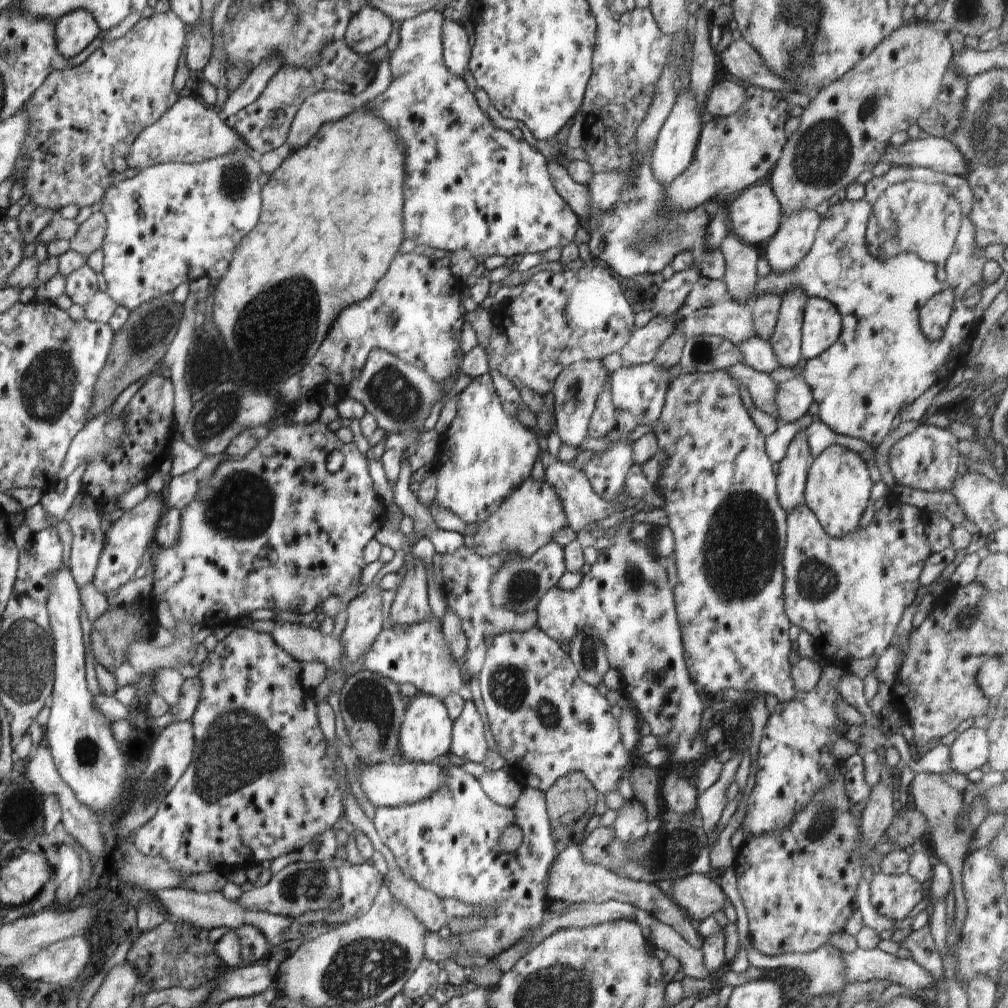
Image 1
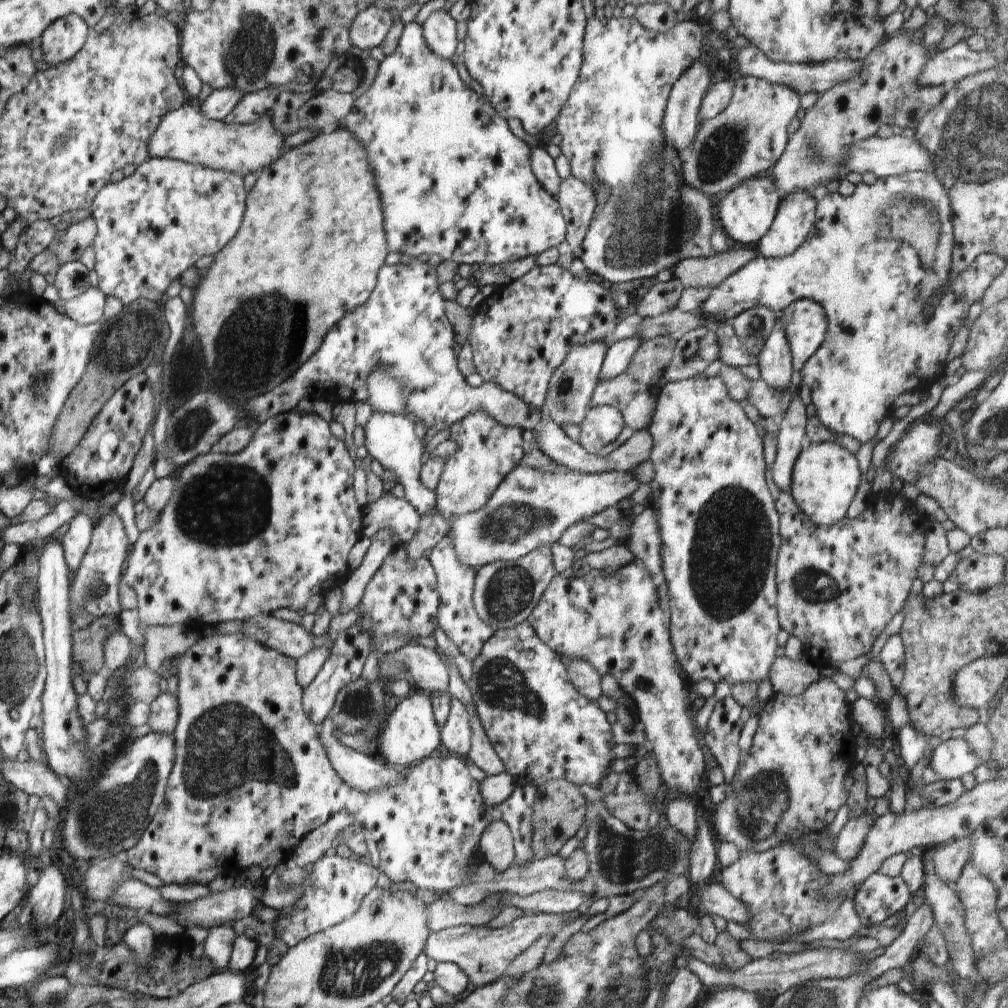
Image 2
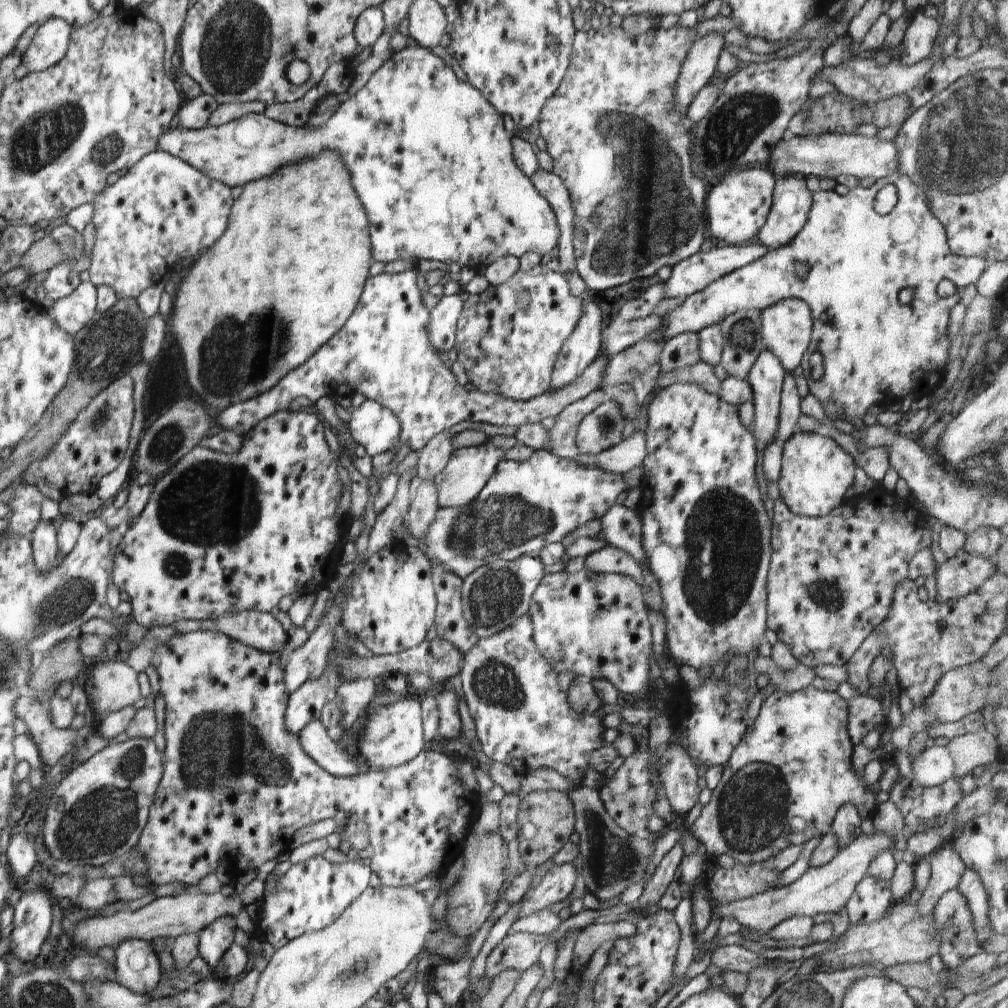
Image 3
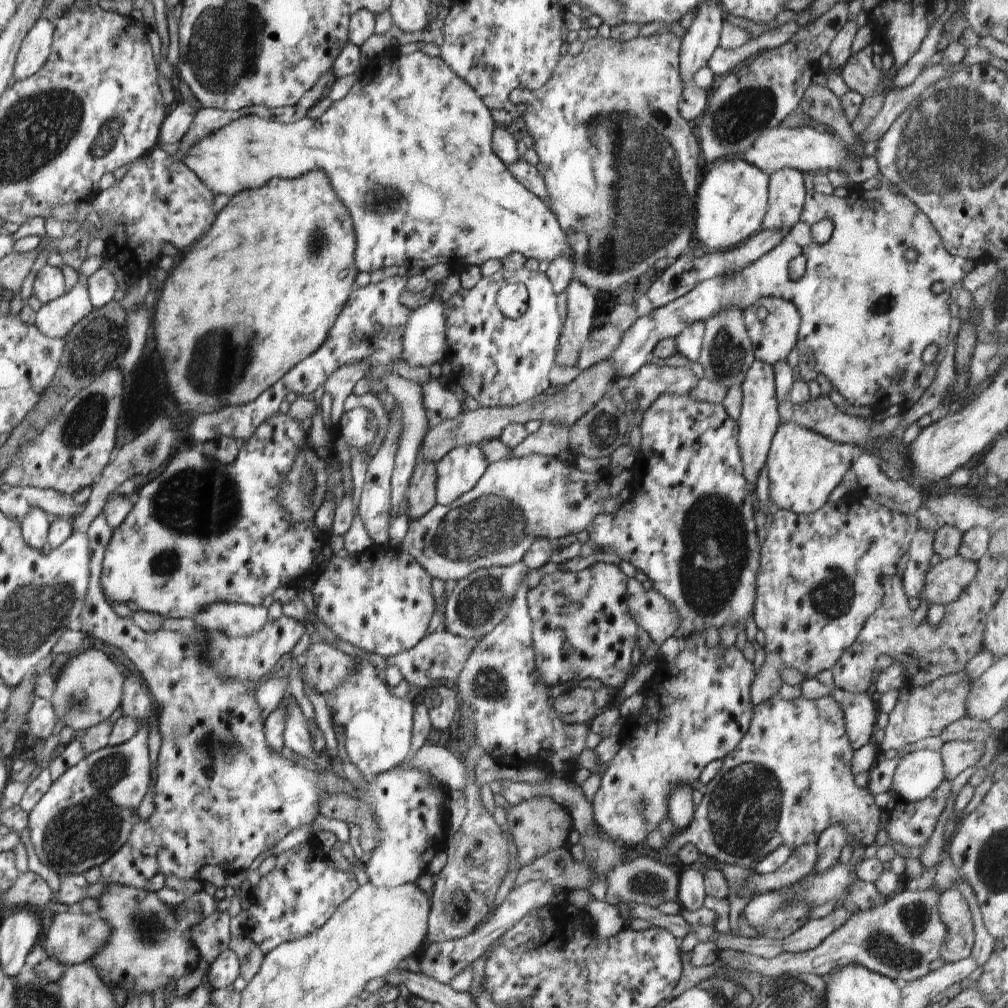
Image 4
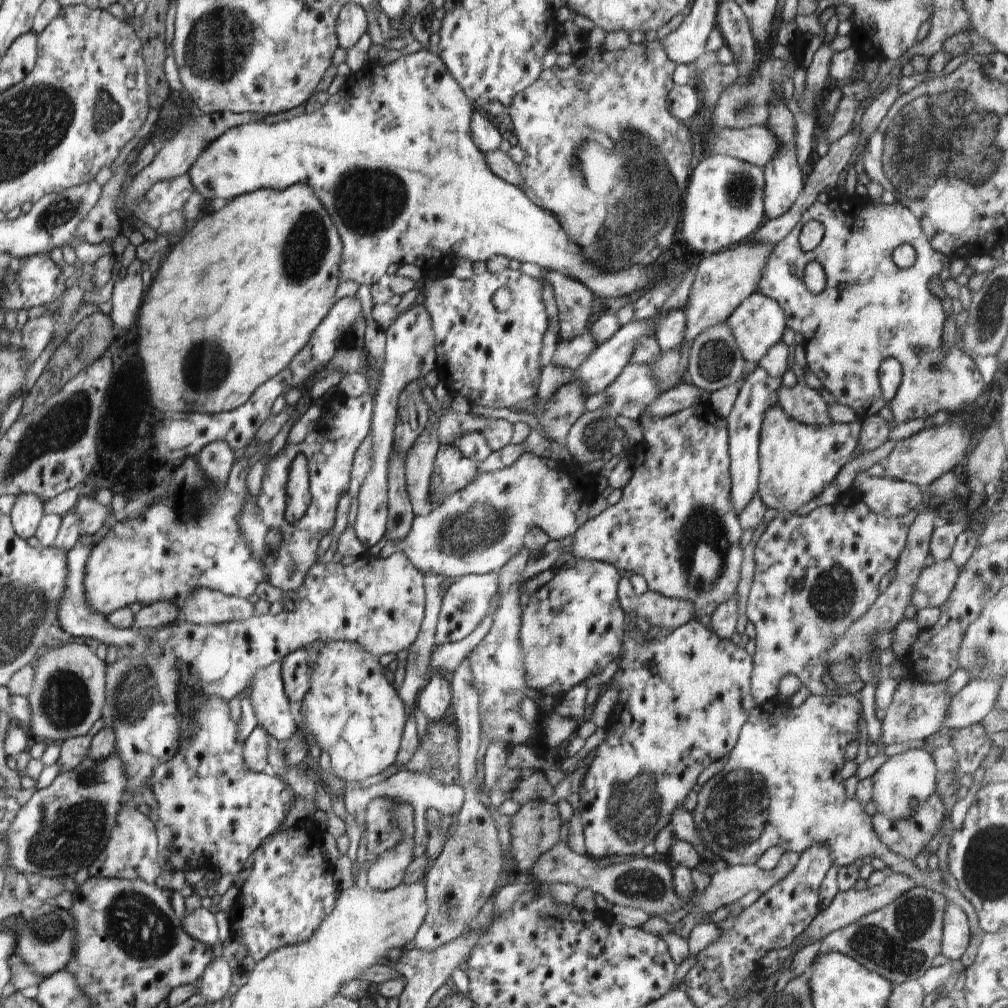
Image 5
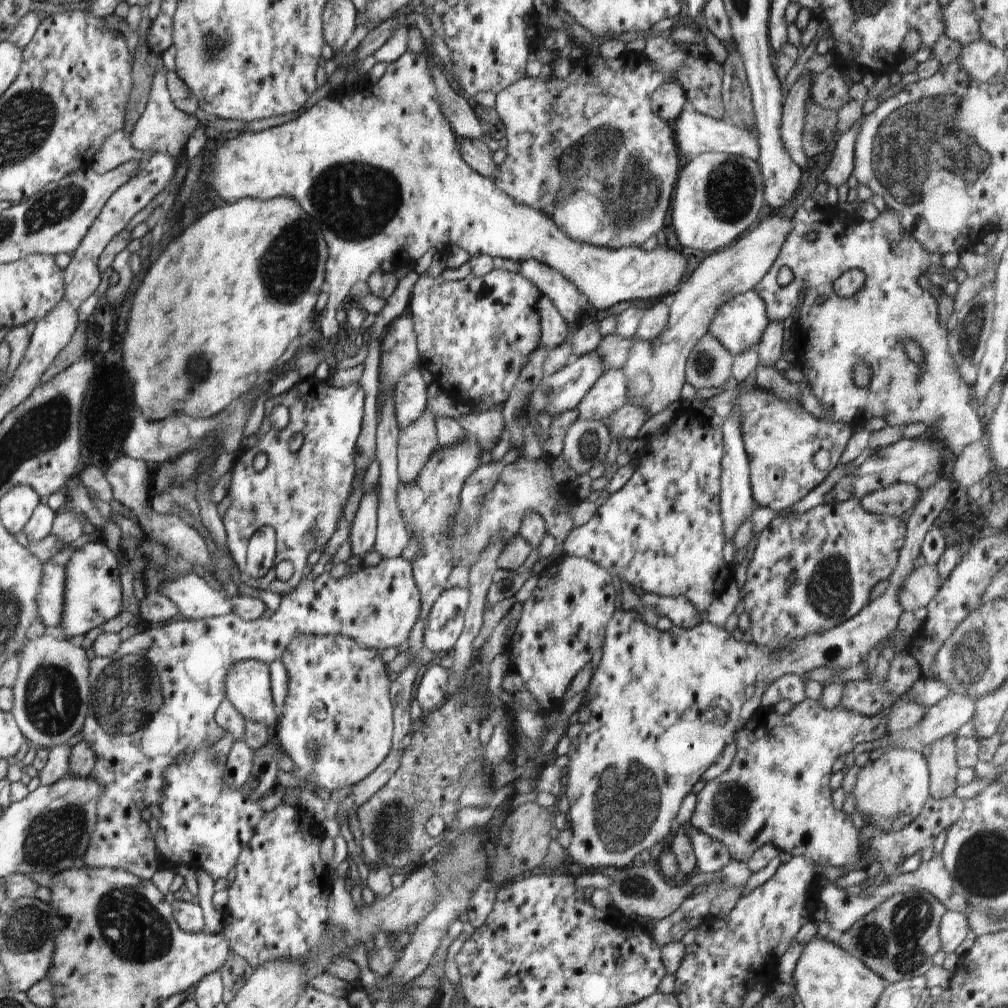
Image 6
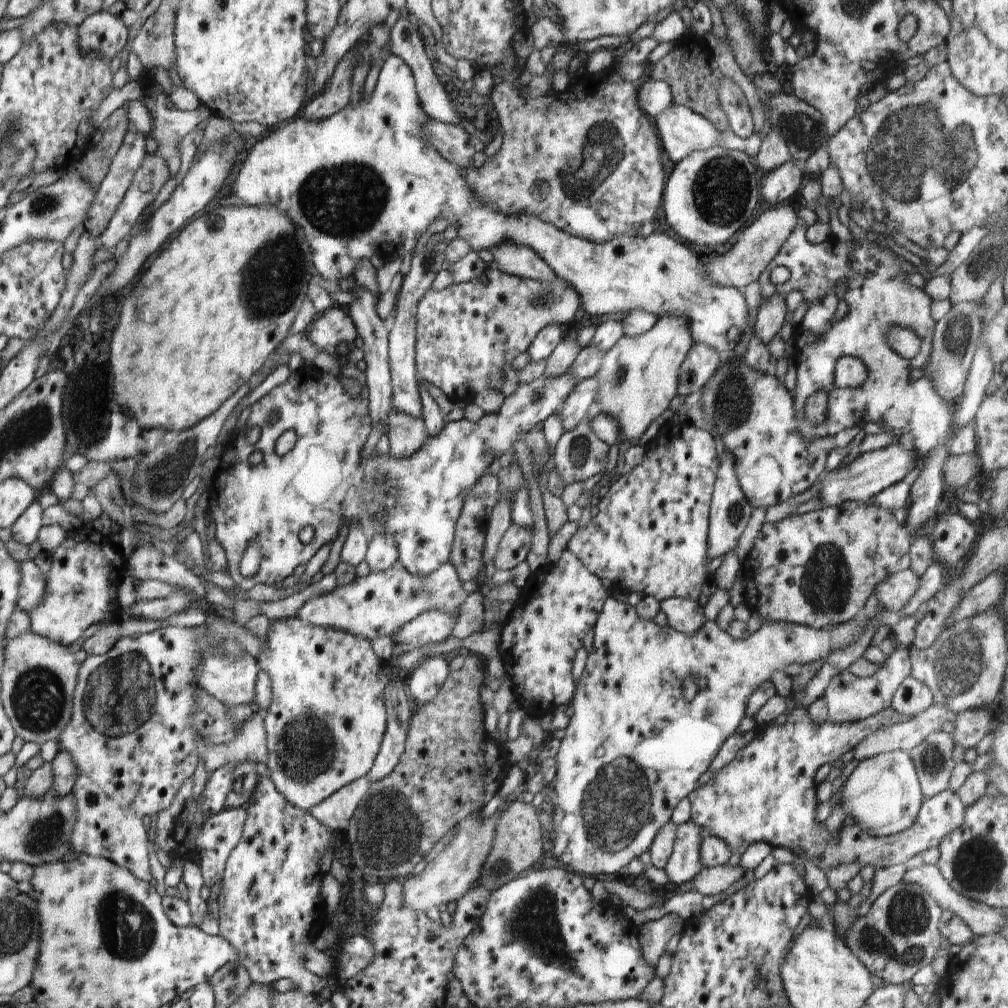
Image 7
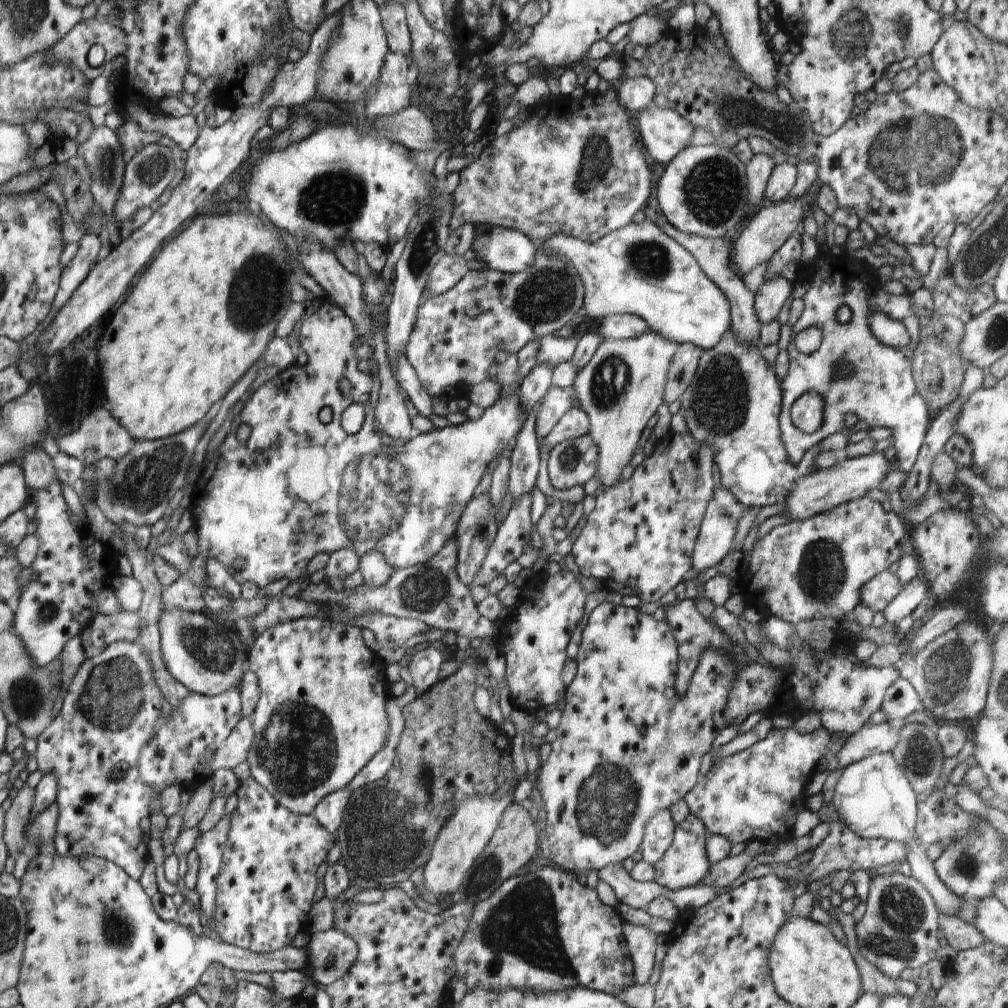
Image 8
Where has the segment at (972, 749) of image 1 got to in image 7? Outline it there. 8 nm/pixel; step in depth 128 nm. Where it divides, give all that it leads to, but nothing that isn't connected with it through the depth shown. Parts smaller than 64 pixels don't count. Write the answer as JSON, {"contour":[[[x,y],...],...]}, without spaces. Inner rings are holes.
{"contour":[[[900,750],[881,753],[873,758],[860,761],[860,764],[854,768],[854,772],[848,776],[848,780],[840,792],[843,794],[843,799],[840,801],[841,808],[846,815],[854,819],[855,829],[872,837],[896,835],[910,829],[917,820],[924,800],[911,757]]]}

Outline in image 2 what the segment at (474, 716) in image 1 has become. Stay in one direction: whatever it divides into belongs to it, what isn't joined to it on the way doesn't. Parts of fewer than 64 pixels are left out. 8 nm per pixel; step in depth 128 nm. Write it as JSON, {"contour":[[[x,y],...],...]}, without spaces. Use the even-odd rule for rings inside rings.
{"contour":[[[457,698],[450,699],[449,713],[444,726],[441,726],[440,734],[441,743],[452,754],[467,762],[467,754],[471,745],[469,714],[464,704]]]}

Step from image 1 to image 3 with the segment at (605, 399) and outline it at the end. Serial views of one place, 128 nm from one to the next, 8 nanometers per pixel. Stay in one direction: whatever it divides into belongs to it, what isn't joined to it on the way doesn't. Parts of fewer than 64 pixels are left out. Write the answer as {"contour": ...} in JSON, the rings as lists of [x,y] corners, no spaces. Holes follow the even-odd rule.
{"contour":[[[602,402],[580,422],[575,442],[582,454],[596,455],[622,441],[625,418],[616,402]]]}

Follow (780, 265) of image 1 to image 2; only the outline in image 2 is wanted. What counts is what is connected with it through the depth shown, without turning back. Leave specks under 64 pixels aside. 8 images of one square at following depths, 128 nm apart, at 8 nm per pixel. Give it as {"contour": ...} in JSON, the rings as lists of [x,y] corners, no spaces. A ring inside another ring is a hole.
{"contour":[[[797,190],[782,198],[773,223],[758,241],[758,254],[780,258],[794,252],[814,228],[816,205],[810,190]]]}

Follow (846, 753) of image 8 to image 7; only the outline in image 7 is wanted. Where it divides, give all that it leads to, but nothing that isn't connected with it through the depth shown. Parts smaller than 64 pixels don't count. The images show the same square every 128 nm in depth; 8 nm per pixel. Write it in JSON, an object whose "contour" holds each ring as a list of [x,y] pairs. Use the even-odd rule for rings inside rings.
{"contour":[[[932,705],[925,712],[912,717],[908,722],[882,726],[876,733],[870,734],[853,749],[854,759],[862,761],[881,753],[900,750],[909,753],[920,745],[926,735],[941,729],[945,721],[953,720],[956,713],[940,705]]]}

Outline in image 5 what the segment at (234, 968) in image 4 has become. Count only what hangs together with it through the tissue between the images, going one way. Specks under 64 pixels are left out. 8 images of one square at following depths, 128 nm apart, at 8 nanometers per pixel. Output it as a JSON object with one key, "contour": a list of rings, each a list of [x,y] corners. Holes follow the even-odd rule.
{"contour":[[[221,955],[214,958],[202,974],[202,996],[203,1004],[215,1003],[222,1000],[232,987],[232,970],[228,960],[224,960]]]}

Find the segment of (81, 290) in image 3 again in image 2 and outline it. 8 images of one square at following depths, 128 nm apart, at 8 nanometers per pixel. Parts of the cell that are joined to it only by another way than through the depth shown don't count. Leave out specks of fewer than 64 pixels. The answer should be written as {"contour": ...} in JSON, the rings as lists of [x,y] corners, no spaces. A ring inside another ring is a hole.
{"contour":[[[89,286],[82,295],[65,302],[64,315],[81,325],[98,323],[104,320],[103,310],[106,297],[98,287]]]}

